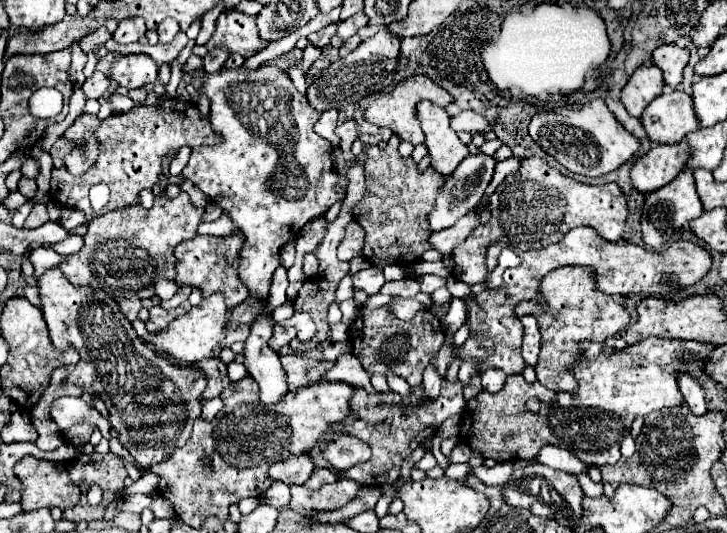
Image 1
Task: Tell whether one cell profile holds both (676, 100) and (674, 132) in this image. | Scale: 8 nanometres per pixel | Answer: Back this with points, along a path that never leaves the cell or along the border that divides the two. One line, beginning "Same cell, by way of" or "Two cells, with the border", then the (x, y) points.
Same cell, by way of (675, 116)

